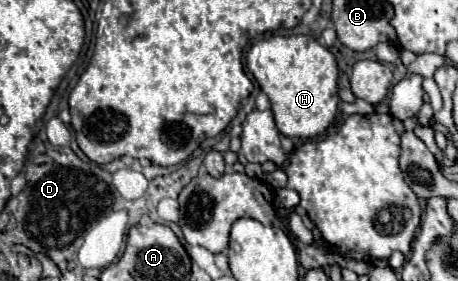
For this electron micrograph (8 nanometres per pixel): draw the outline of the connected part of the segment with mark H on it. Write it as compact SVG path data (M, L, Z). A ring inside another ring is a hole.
M274 34L256 42L246 64L268 94L280 134L308 140L322 134L334 120L338 108L338 64L334 54L314 36L280 36Z

